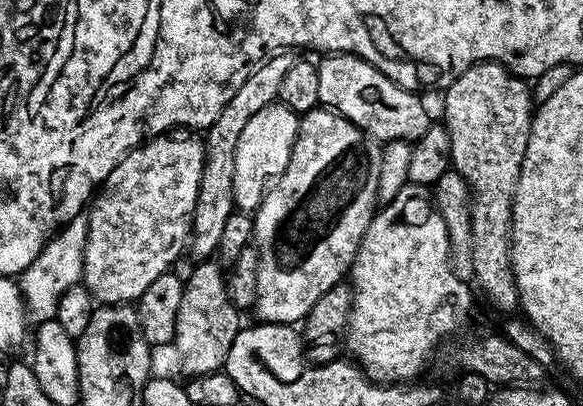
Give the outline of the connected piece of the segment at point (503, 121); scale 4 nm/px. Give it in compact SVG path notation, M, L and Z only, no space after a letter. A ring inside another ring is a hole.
M477 62L446 87L444 97L444 125L452 140L450 161L470 189L474 282L500 313L510 316L519 309L520 300L512 268L510 225L516 184L536 109L532 86L498 62Z

